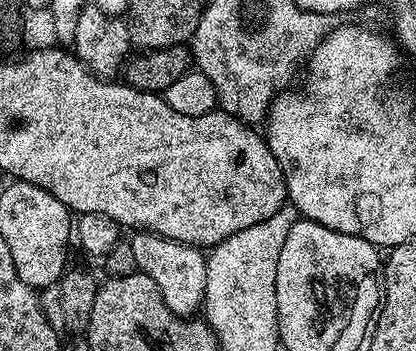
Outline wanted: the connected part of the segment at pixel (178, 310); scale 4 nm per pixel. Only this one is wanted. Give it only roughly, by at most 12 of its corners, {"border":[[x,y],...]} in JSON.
{"border":[[135,233],[131,255],[165,305],[191,317],[207,297],[207,255]]}

